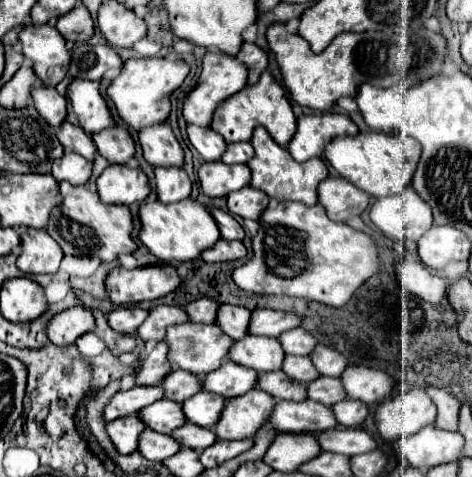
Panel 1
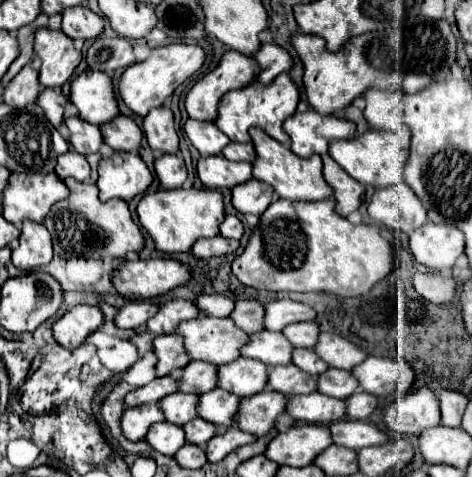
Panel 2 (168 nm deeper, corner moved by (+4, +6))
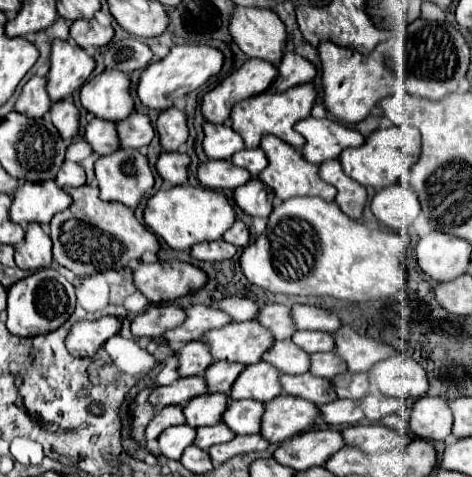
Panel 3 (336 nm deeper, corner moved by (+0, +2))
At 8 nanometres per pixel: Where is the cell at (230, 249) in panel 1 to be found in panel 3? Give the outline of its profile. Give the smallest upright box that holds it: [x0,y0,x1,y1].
[191,241,237,261]

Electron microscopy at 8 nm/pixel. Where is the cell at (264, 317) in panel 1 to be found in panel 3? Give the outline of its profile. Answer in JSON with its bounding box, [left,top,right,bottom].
[293,305,341,333]

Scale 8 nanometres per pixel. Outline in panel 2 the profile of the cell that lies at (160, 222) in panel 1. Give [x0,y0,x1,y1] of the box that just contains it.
[137,187,225,253]

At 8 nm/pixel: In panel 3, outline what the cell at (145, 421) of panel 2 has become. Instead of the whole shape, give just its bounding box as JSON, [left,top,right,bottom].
[147,407,185,439]

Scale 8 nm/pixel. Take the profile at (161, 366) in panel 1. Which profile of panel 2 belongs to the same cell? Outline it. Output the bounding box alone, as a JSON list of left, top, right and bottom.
[153,333,189,377]

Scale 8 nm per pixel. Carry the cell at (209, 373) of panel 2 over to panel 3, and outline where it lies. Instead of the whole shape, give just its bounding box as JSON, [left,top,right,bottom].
[205,361,245,393]

